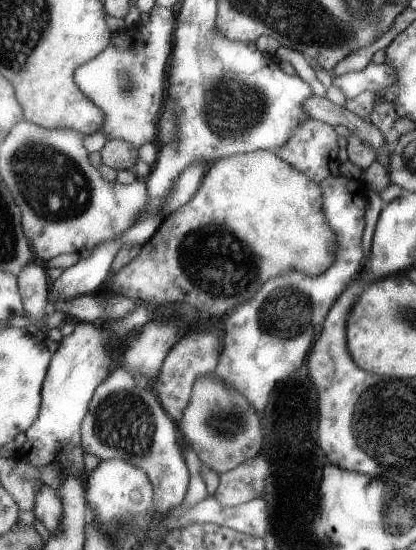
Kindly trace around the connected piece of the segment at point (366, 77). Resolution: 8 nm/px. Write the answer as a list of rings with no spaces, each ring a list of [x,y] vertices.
[[[369,62],[358,72],[339,74],[332,79],[332,85],[344,95],[345,101],[355,98],[362,91],[379,91],[394,83],[394,69],[385,62],[379,65]]]

